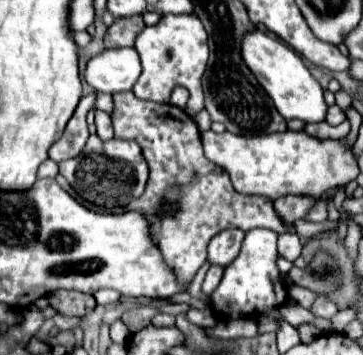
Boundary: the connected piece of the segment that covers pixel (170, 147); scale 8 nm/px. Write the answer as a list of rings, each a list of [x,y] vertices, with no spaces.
[[[132,92],[114,94],[112,126],[120,140],[134,140],[150,166],[150,178],[144,194],[130,204],[146,216],[152,242],[158,244],[166,266],[176,274],[182,286],[188,286],[200,266],[206,262],[206,246],[218,232],[226,228],[270,228],[278,234],[286,232],[286,224],[274,210],[274,200],[266,196],[238,194],[226,170],[210,162],[202,152],[196,122],[172,104],[138,100]]]

